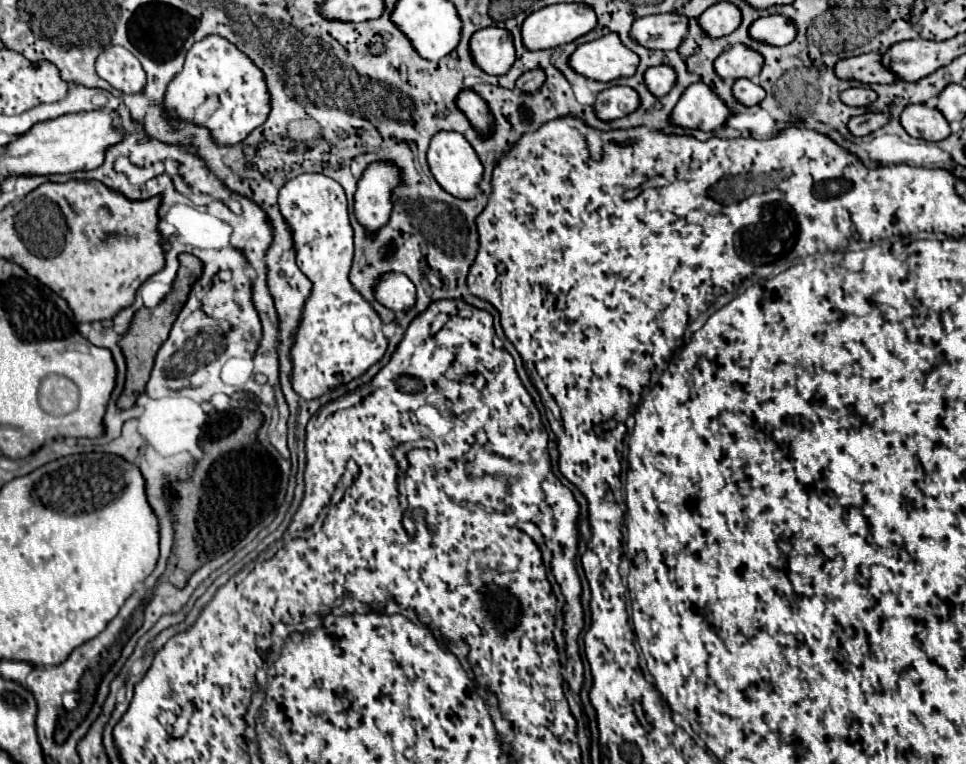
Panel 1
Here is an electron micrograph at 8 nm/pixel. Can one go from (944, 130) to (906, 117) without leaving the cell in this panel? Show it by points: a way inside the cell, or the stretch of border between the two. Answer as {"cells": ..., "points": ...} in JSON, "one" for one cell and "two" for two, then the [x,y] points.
{"cells":"one","points":[[926,124]]}

